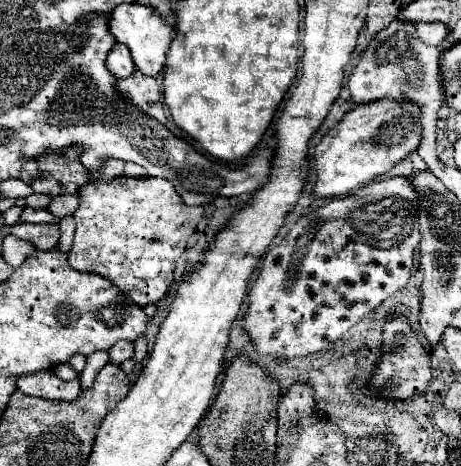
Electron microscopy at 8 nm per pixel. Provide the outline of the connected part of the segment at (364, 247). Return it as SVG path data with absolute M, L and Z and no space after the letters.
M392 177L392 179L384 179L384 181L372 181L366 187L358 189L352 195L346 197L338 197L314 211L308 211L306 215L302 215L296 225L290 229L290 233L276 245L270 247L270 251L266 253L264 261L262 261L262 269L258 279L254 281L252 289L250 289L250 307L242 319L242 325L246 329L246 333L252 337L254 341L254 349L264 357L264 355L276 355L282 359L296 359L296 357L306 357L312 353L318 353L322 349L326 349L332 341L340 339L348 329L352 329L360 319L364 319L370 311L374 311L386 297L390 297L392 293L396 293L398 289L402 289L408 279L410 279L410 269L414 263L414 249L420 243L420 223L418 223L418 193L414 189L414 185L410 183L408 177Z

